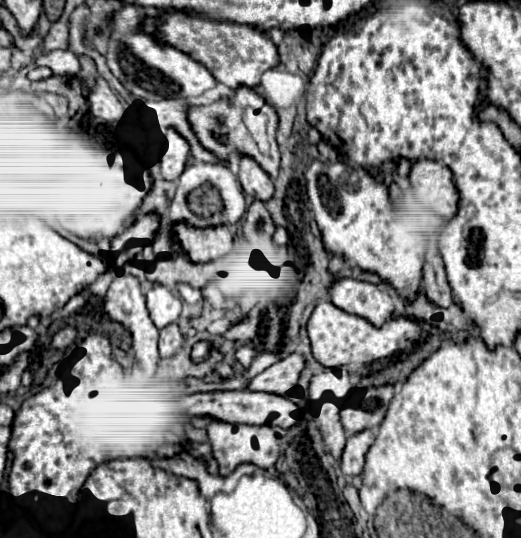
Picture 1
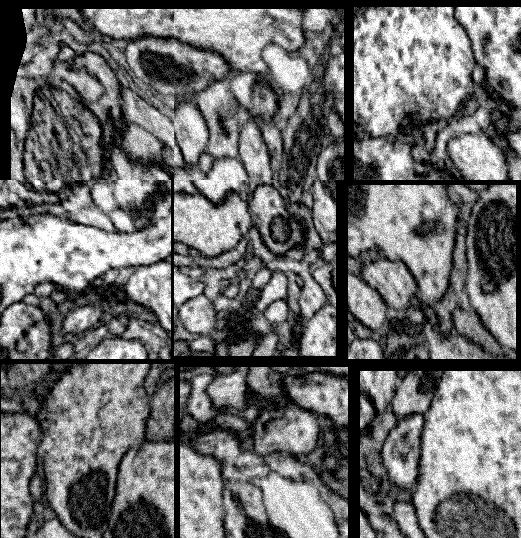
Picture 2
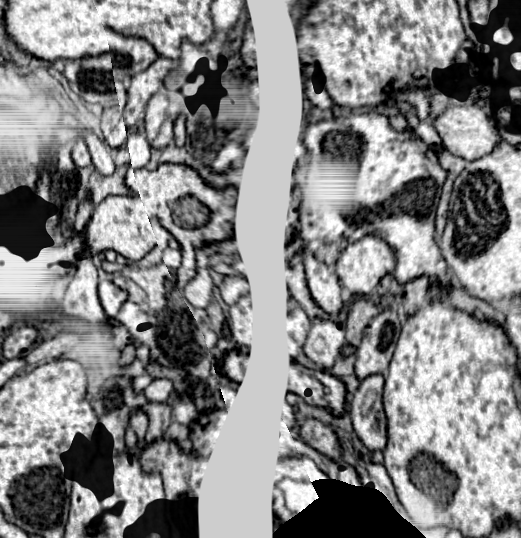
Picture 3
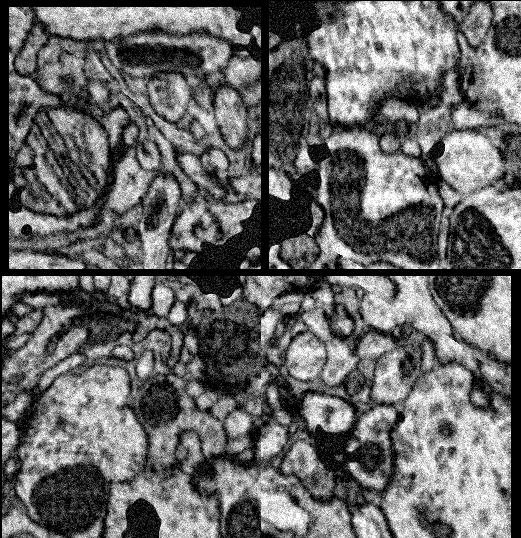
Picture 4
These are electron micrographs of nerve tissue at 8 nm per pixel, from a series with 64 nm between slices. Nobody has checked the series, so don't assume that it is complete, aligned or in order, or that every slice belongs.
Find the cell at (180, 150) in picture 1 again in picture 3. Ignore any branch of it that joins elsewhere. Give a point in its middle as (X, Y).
(116, 123)

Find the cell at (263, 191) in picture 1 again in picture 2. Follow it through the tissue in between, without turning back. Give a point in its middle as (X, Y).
(256, 159)

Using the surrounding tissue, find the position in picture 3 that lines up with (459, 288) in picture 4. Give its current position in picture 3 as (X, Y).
(474, 247)

